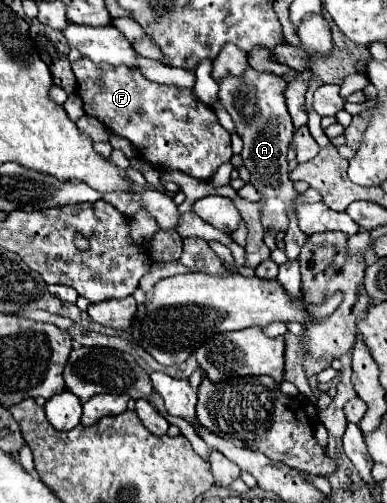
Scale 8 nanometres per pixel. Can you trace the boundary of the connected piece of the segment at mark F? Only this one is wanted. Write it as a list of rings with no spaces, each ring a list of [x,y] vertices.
[[[86,57],[72,63],[72,71],[86,115],[96,117],[112,133],[128,139],[140,157],[154,167],[178,169],[196,179],[210,179],[224,161],[230,161],[230,133],[224,131],[214,111],[198,101],[190,89],[160,85],[148,81],[138,69],[94,63]]]

